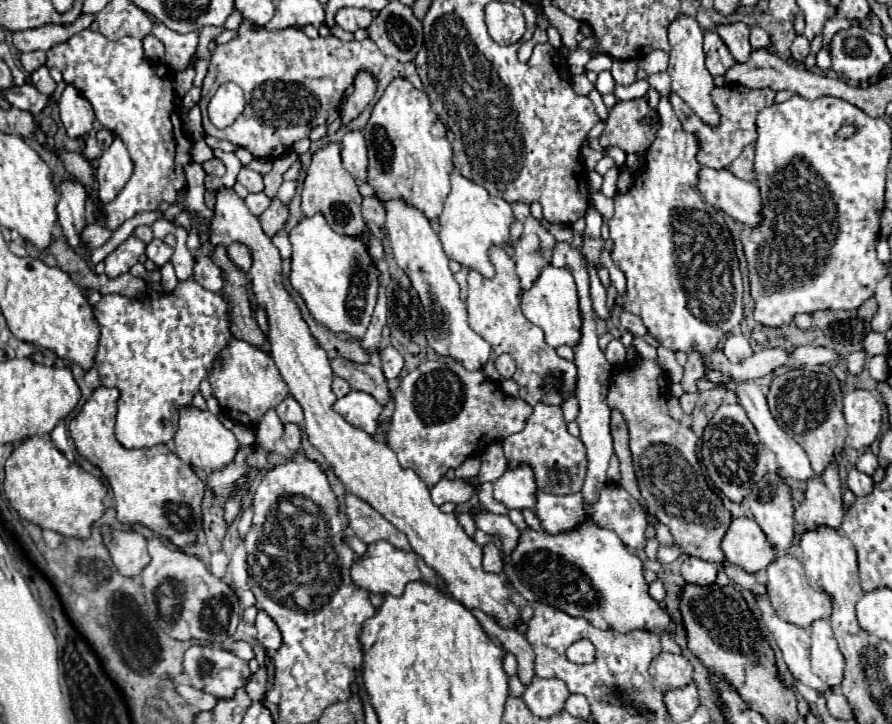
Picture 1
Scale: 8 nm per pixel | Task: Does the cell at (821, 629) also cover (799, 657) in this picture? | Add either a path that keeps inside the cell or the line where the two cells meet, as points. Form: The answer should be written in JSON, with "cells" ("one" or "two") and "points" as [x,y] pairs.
{"cells":"two","points":[[809,631],[811,636],[810,658],[812,670],[815,672],[815,675],[819,676],[819,679],[822,679],[829,687],[832,687],[834,690]]}

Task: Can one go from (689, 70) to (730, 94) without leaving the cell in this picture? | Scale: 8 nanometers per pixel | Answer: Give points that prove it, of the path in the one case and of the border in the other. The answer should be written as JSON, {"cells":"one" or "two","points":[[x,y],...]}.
{"cells":"two","points":[[672,92],[683,99],[704,124],[717,128],[720,125],[720,113],[713,98],[714,88],[716,87]]}

